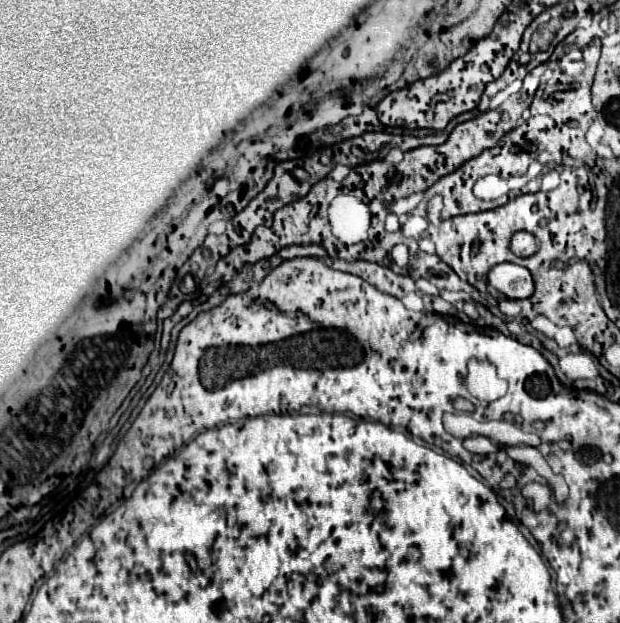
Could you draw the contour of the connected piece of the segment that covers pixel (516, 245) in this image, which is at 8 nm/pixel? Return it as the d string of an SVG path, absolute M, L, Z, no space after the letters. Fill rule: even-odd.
M523 230L513 234L513 238L511 238L511 252L513 252L515 256L527 258L527 256L535 254L535 250L537 250L537 240L535 240L533 234L523 232Z

